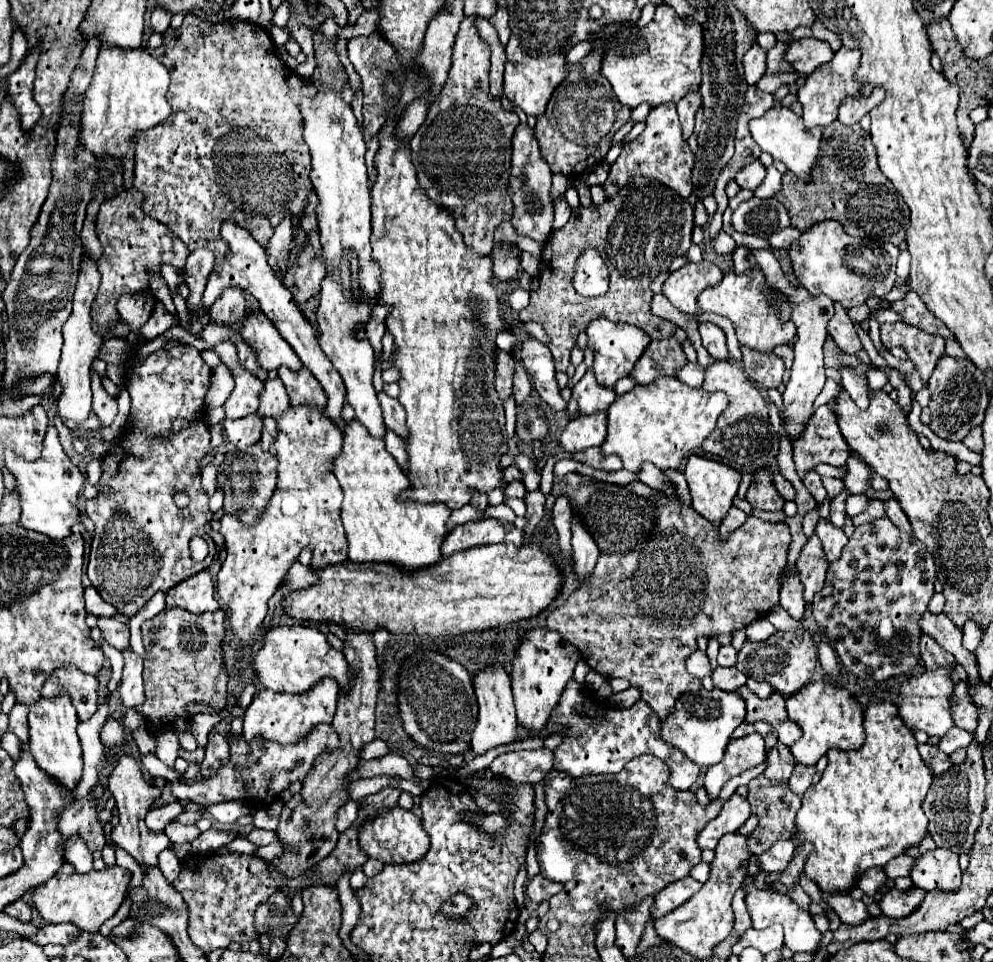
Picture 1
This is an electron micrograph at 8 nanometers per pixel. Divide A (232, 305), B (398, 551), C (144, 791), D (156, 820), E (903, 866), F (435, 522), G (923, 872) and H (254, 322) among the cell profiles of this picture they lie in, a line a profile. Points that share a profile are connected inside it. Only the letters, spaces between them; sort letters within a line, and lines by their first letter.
A
B F
C
D
E
G
H

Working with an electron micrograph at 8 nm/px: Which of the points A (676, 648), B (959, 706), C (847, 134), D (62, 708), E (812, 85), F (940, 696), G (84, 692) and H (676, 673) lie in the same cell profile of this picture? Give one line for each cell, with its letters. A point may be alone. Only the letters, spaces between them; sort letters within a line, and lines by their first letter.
A H
B
C
D
E
F
G

